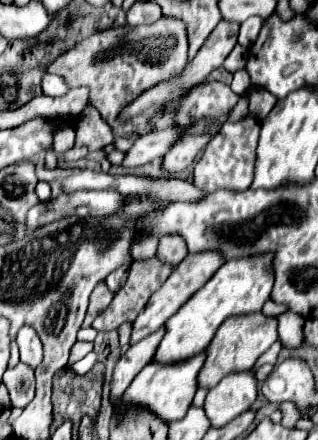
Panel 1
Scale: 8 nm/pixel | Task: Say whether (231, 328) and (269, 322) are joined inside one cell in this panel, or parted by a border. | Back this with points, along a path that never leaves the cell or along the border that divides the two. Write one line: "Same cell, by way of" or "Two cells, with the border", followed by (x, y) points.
Same cell, by way of (251, 338)

